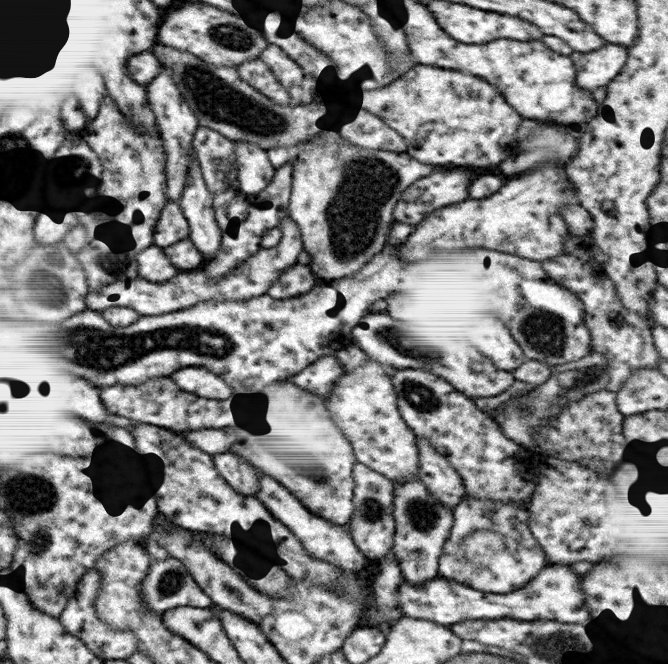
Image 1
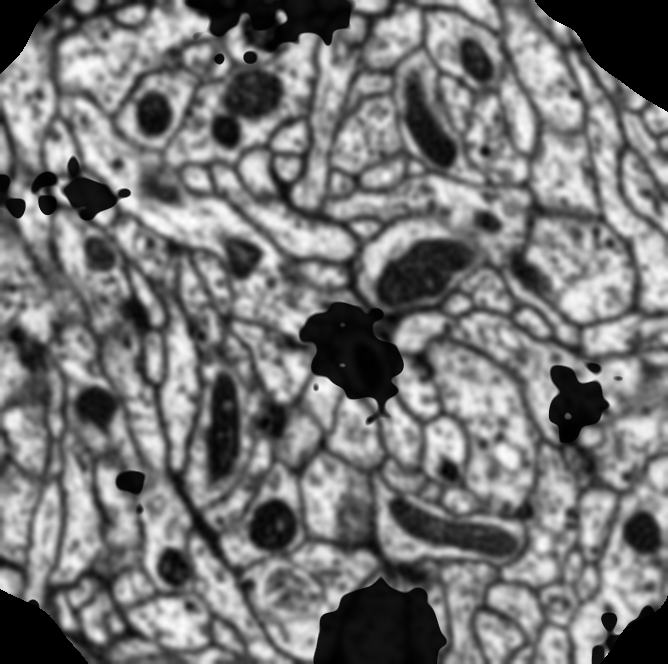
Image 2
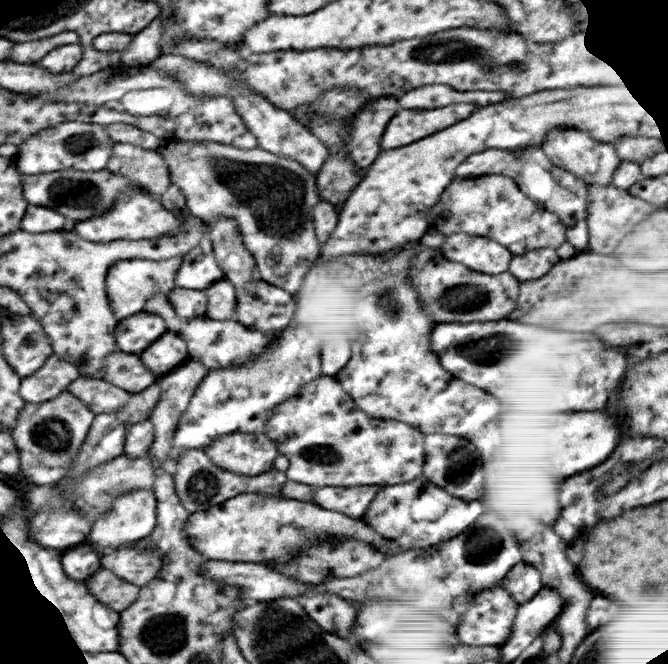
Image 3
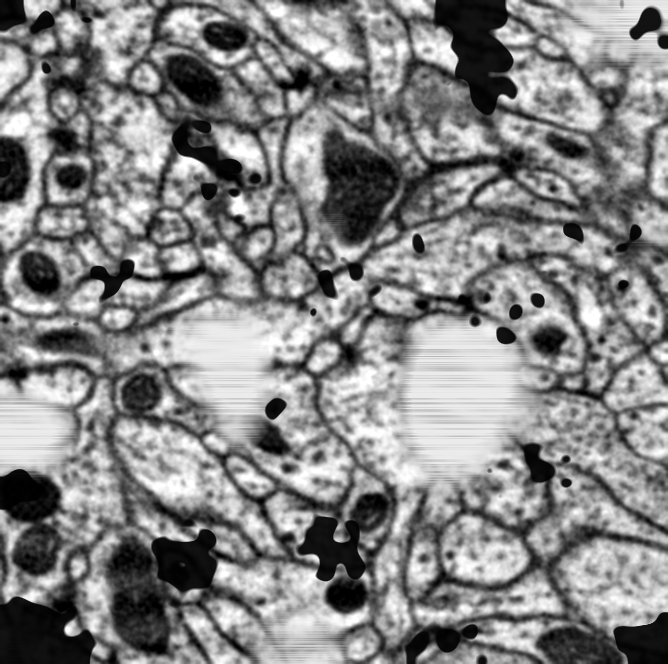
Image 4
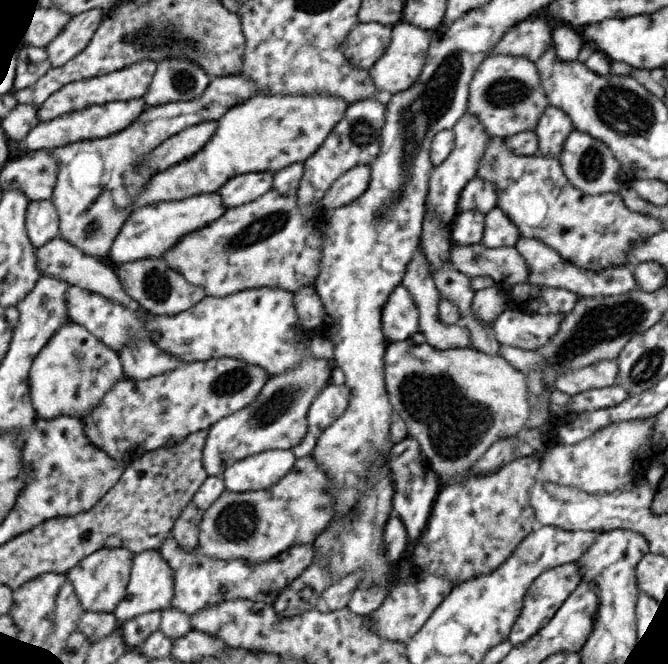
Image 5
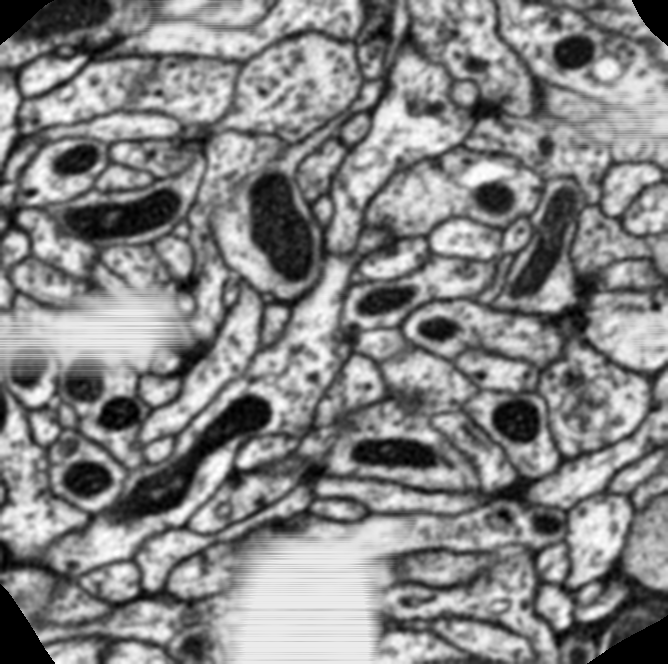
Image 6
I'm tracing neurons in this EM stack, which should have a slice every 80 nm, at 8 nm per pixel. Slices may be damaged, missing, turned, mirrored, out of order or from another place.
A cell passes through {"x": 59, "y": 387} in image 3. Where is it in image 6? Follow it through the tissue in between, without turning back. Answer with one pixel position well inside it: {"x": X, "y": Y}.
{"x": 46, "y": 427}

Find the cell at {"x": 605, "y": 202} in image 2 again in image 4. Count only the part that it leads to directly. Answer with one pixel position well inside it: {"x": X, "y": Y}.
{"x": 552, "y": 90}

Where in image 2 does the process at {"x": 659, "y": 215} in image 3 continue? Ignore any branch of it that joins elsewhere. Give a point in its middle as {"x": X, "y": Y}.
{"x": 499, "y": 638}

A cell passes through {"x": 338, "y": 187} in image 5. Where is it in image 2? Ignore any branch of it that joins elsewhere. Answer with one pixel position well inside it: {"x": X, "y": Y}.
{"x": 209, "y": 267}

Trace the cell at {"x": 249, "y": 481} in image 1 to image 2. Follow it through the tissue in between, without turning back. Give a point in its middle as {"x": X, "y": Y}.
{"x": 153, "y": 368}

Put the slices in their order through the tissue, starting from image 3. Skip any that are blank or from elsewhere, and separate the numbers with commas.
3, 4, 5, 1, 6, 2

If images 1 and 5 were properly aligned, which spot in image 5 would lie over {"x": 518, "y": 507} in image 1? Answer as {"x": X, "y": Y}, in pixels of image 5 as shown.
{"x": 96, "y": 421}

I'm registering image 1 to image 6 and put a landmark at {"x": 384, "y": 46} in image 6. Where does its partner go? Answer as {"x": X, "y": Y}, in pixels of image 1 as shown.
{"x": 550, "y": 138}

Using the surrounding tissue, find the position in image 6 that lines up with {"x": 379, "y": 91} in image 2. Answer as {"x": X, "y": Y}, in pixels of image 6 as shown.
{"x": 101, "y": 256}

